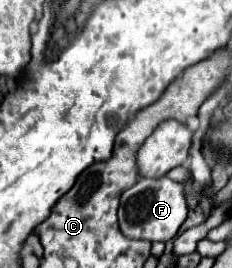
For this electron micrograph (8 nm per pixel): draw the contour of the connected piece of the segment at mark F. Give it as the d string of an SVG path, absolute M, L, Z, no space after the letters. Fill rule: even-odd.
M168 176L162 178L140 178L136 186L128 188L120 198L118 208L118 222L120 230L130 238L140 238L148 242L168 242L172 240L180 226L188 216L188 204L184 198L184 190L180 182L170 180Z

